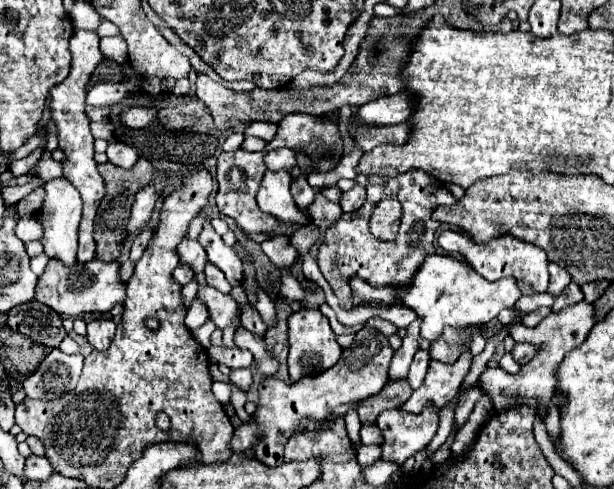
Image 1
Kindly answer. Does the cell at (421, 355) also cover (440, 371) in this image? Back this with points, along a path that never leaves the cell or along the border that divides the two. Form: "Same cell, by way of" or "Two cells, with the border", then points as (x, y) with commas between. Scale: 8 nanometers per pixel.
Two cells, with the border (414, 390), (420, 388), (420, 386), (424, 383), (431, 358)

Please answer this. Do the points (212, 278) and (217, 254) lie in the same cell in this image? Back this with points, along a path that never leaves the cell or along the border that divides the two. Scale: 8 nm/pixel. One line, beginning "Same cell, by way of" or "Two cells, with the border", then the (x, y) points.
Two cells, with the border (207, 261), (220, 268), (225, 274), (225, 279), (227, 279), (229, 285), (233, 287)

